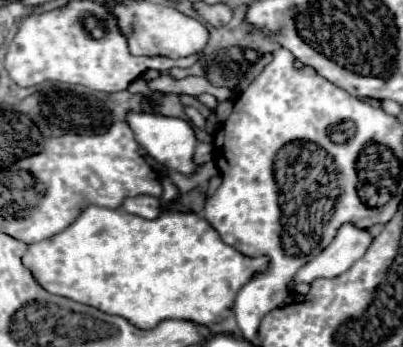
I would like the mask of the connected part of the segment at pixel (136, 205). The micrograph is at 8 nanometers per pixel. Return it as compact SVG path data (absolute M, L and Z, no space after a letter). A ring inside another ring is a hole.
M139 195L139 197L125 199L123 205L121 205L121 209L127 211L127 213L145 217L145 219L155 219L163 211L159 199L157 197L147 197L147 195Z

